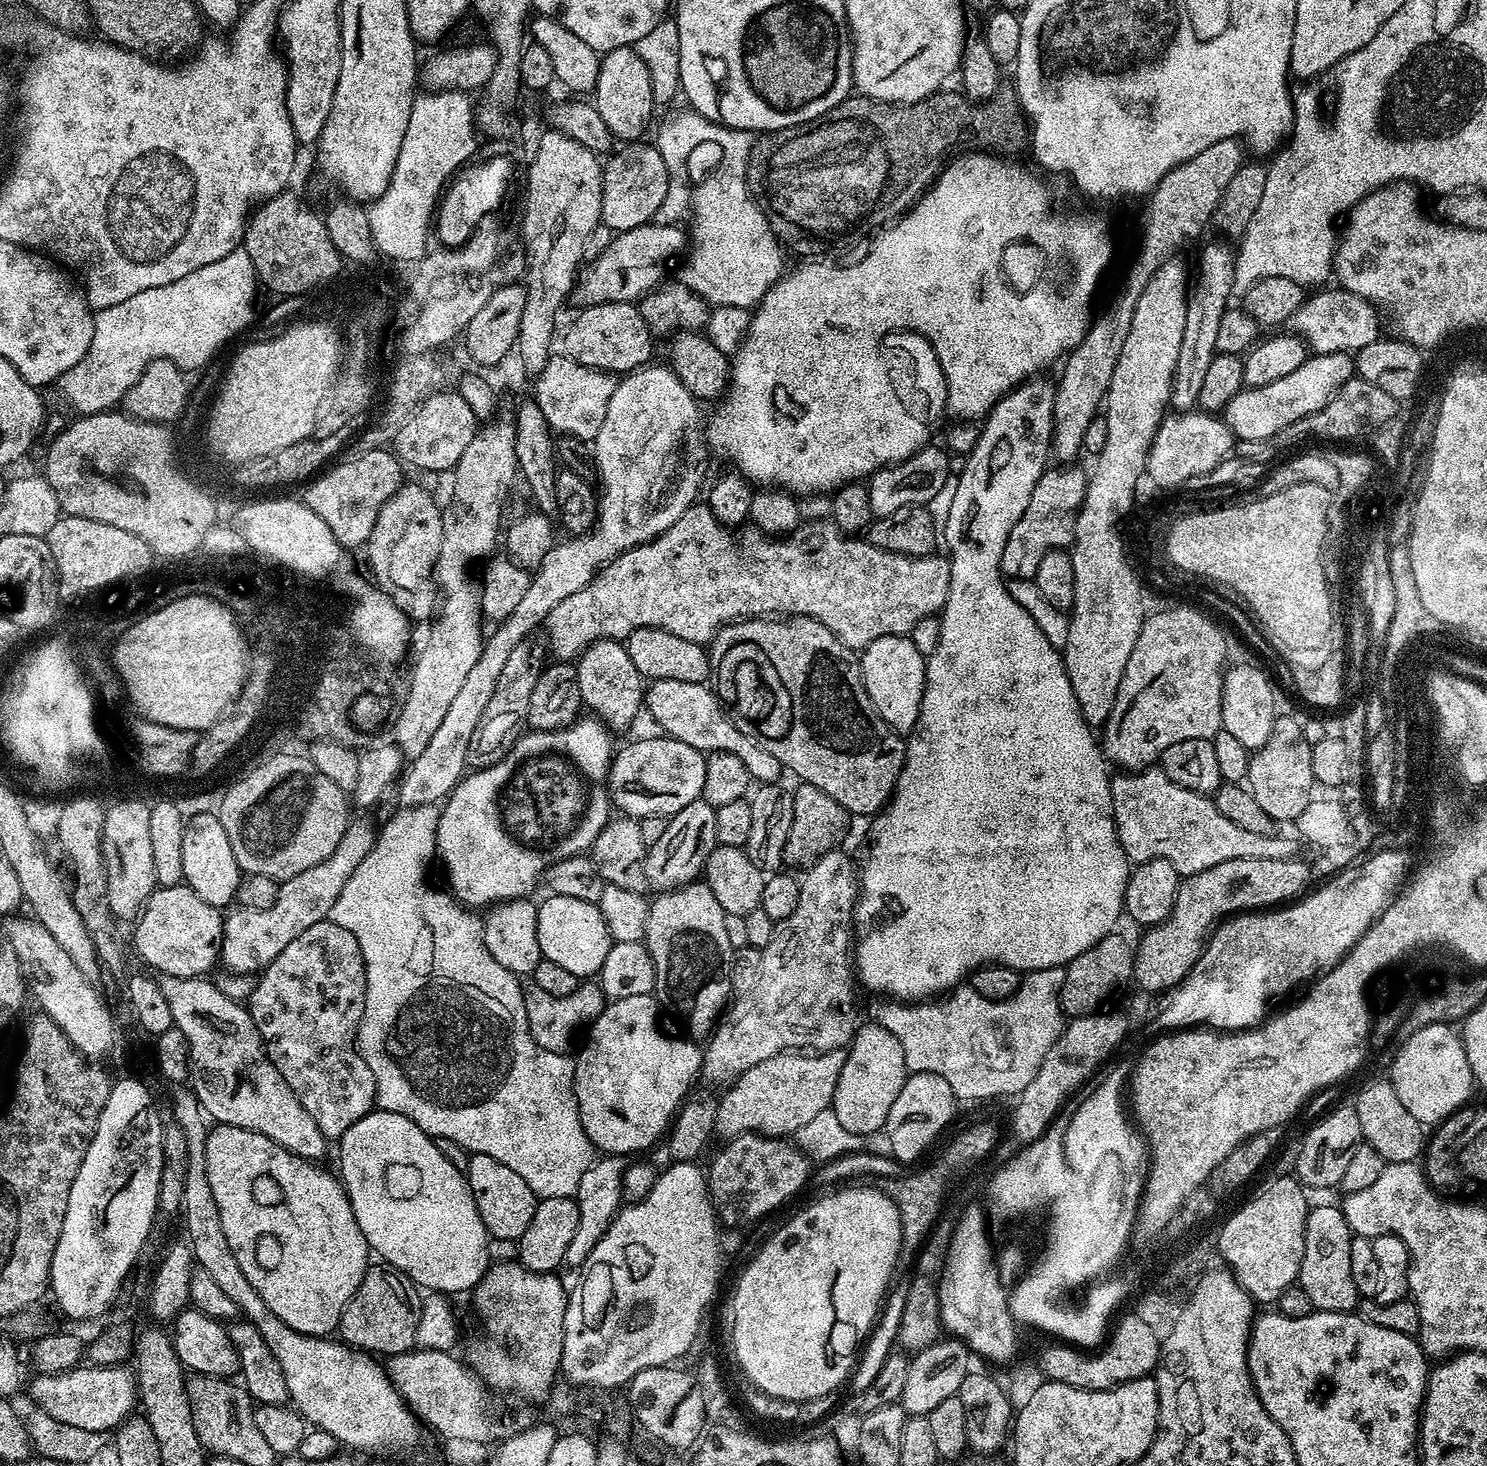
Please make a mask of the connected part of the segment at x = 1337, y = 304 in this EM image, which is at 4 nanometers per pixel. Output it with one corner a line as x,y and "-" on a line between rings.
1339,286
1321,287
1309,295
1294,310
1290,317
1291,331
1299,334
1306,341
1313,353
1347,352
1355,354
1362,346
1370,346
1370,342
1381,339
1380,316
1376,305
1358,294
1348,292

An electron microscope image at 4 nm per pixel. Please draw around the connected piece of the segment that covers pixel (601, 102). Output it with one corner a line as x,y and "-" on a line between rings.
635,47
615,48
603,53
594,89
594,103
598,114
602,114
602,122
610,126
617,141
636,142
643,137
640,135
647,130
648,123
652,120
654,103
650,70

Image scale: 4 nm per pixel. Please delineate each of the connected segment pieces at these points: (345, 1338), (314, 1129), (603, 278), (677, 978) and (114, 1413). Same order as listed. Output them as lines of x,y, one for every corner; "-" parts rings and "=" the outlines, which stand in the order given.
391,1266
379,1267
369,1267
358,1290
352,1295
350,1302
346,1302
342,1310
338,1336
350,1348
369,1353
376,1358
391,1358
403,1352
411,1352
417,1347
422,1292
403,1272
398,1272
=
161,975
160,989
170,1005
173,1025
182,1030
188,1044
187,1076
190,1076
192,1094
203,1106
204,1112
215,1122
238,1126
242,1129
262,1133
284,1149
290,1150
304,1160
318,1162
326,1152
328,1138
324,1136
310,1112
298,1101
281,1071
274,1066
263,1049
263,1040
251,1011
241,1002
224,993
218,985
207,977
185,977
=
653,222
634,226
632,230
615,233
612,241
601,253
593,255
579,269
570,300
577,309
589,308
606,302
639,301
648,292
655,290
665,279
668,260
683,253
686,248
686,232
676,222
=
693,882
672,891
661,891
651,901
644,931
648,952
656,967
655,995
665,1009
677,1012
688,1023
691,1035
707,1037
729,1007
734,949
726,934
726,913
707,883
=
77,1366
69,1372
51,1372
45,1376
36,1374
31,1377
26,1392
32,1395
35,1407
41,1412
85,1430
111,1433
120,1423
133,1415
138,1404
136,1378
124,1366

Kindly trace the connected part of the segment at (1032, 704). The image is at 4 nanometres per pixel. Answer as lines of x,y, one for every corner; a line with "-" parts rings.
1033,378
1033,379
1031,379
1031,380
1025,380
1025,381
1024,381
1024,383
1023,383
1023,384
1017,384
1017,385
1015,385
1015,387
1013,387
1013,388
1012,388
1012,390
1011,390
1011,391
1009,391
1009,392
1008,392
1008,393
1007,393
1007,394
1006,394
1006,395
1005,395
1005,396
1003,396
1003,398
1001,398
1001,399
1000,399
1000,401
998,401
998,403
996,403
996,404
995,404
995,405
994,405
994,407
993,407
993,409
992,409
992,411
991,411
991,412
989,412
989,413
987,413
987,416
986,416
986,419
985,419
985,420
984,420
984,421
983,421
983,423
984,423
984,422
985,422
985,424
983,424
983,423
981,423
981,424
980,424
980,425
979,425
979,429
980,429
980,437
979,437
979,438
978,438
978,446
974,446
974,450
973,450
973,451
972,451
972,452
969,452
969,453
968,453
968,455
967,455
967,458
968,458
968,461
967,461
967,462
966,462
966,470
965,470
965,472
964,472
964,473
963,473
963,474
962,474
962,475
961,475
961,476
957,476
957,477
956,477
956,489
955,489
955,490
954,490
954,498
953,498
953,499
952,499
952,501
951,501
951,502
950,502
950,514
949,514
949,515
948,515
948,517
947,517
947,518
946,518
946,526
945,526
945,527
944,527
944,528
943,528
943,530
942,530
942,540
943,540
943,543
944,543
944,540
945,540
945,542
946,542
946,543
948,543
948,549
946,549
946,555
947,555
947,557
948,557
948,559
949,559
949,561
950,561
950,590
949,590
949,591
948,591
948,597
947,597
947,598
946,598
946,602
945,602
945,603
944,603
944,607
943,607
943,609
942,609
942,611
941,611
941,612
940,612
940,613
939,613
939,616
938,616
938,619
939,619
939,621
940,621
940,637
939,637
939,638
938,638
938,642
937,642
937,643
936,643
936,648
935,648
935,649
934,649
934,651
932,651
932,652
931,652
931,653
930,653
930,655
929,655
929,656
927,656
927,658
926,658
926,663
925,663
925,665
924,665
924,693
923,693
923,694
922,694
922,706
921,706
921,707
920,707
920,713
919,713
919,714
918,714
918,722
917,722
917,723
916,723
916,726
915,726
915,731
913,731
913,732
912,732
912,733
911,733
911,735
909,735
909,736
908,736
908,737
907,737
907,740
906,740
906,747
905,747
905,750
904,750
904,765
903,765
903,766
902,766
902,770
901,770
901,771
900,771
900,773
899,773
899,774
898,774
898,782
897,782
897,783
896,783
896,788
895,788
895,790
894,790
894,791
892,791
892,796
891,796
891,797
890,797
890,799
888,799
888,803
887,803
887,804
885,804
885,805
884,805
884,807
883,807
883,809
882,809
882,810
881,810
881,811
879,811
879,812
877,812
877,813
876,813
876,815
875,815
875,817
874,817
874,819
873,819
873,820
872,820
872,821
871,821
871,824
872,824
872,823
873,823
873,824
872,824
872,829
870,829
870,830
869,830
869,832
868,832
868,853
866,853
866,854
865,854
865,856
864,856
864,865
863,865
863,864
862,864
862,863
861,863
861,864
860,864
860,865
859,865
859,868
858,868
858,888
859,888
859,892
858,892
858,895
857,895
857,898
856,898
856,914
855,914
855,917
854,917
854,928
855,928
855,931
856,931
856,932
857,932
857,933
859,933
859,936
858,936
858,939
857,939
857,940
856,940
856,941
855,941
855,944
854,944
854,972
855,972
855,975
856,975
856,976
857,976
857,977
858,977
858,980
859,980
859,983
860,983
860,984
861,984
861,985
863,985
863,987
864,987
864,984
865,984
865,986
866,986
866,987
868,987
868,988
869,988
869,990
870,990
870,991
872,991
872,992
881,992
881,994
882,994
882,995
884,995
884,998
891,998
891,999
893,999
893,1000
899,1000
899,1001
901,1001
901,1002
923,1002
923,1001
925,1001
925,1000
927,1000
927,999
929,999
929,998
936,998
936,997
939,997
939,996
940,996
940,995
941,995
941,994
947,994
947,993
949,993
949,992
951,992
951,991
952,991
952,989
953,989
953,988
955,988
955,987
957,987
957,986
960,986
960,985
963,985
963,984
964,984
964,983
965,983
965,981
967,981
967,980
968,980
968,979
969,979
969,977
971,977
971,975
972,975
972,973
973,973
973,972
975,972
975,971
976,971
976,969
977,969
977,968
983,968
983,967
985,967
985,966
999,966
999,967
1002,967
1002,968
1013,968
1013,970
1015,970
1015,972
1018,972
1018,973
1021,973
1021,974
1027,974
1027,973
1030,973
1030,972
1037,972
1037,971
1038,971
1038,970
1046,970
1046,969
1047,969
1047,968
1064,968
1064,967
1065,967
1065,966
1066,966
1066,965
1067,965
1067,964
1069,964
1069,963
1070,963
1070,962
1071,962
1071,960
1073,960
1073,959
1074,959
1074,958
1078,958
1078,954
1082,954
1082,953
1083,953
1083,952
1085,952
1085,951
1086,951
1086,950
1090,950
1090,946
1094,946
1094,945
1095,945
1095,944
1097,944
1097,943
1098,943
1098,942
1102,942
1102,938
1106,938
1106,937
1107,937
1107,936
1111,936
1111,935
1113,935
1113,933
1115,933
1115,932
1116,932
1116,931
1117,931
1117,928
1116,928
1116,923
1118,923
1118,922
1119,922
1119,920
1120,920
1120,916
1121,916
1121,920
1122,920
1122,913
1123,913
1123,912
1124,912
1124,891
1125,891
1125,890
1126,890
1126,886
1127,886
1127,885
1128,885
1128,873
1129,873
1129,871
1130,871
1130,861
1129,861
1129,859
1128,859
1128,855
1126,855
1126,854
1125,854
1125,852
1124,852
1124,851
1123,851
1123,850
1122,850
1122,846
1121,846
1121,845
1120,845
1120,839
1119,839
1119,838
1118,838
1118,834
1117,834
1117,833
1116,833
1116,820
1115,820
1115,819
1114,819
1114,818
1113,818
1113,817
1112,817
1112,782
1111,782
1111,779
1110,779
1110,771
1109,771
1109,772
1108,772
1108,768
1109,768
1109,769
1110,769
1110,764
1109,764
1109,761
1108,761
1108,760
1107,760
1107,759
1106,759
1106,757
1105,757
1105,755
1104,755
1104,753
1103,753
1103,751
1102,751
1102,744
1101,744
1101,741
1100,741
1100,740
1099,740
1099,739
1097,739
1097,737
1096,737
1096,740
1095,740
1095,738
1094,738
1094,737
1092,737
1092,736
1095,736
1095,735
1094,735
1094,732
1093,732
1093,729
1091,729
1091,728
1089,728
1089,727
1088,727
1088,723
1087,723
1087,722
1085,722
1085,720
1084,720
1084,719
1083,719
1083,718
1082,718
1082,710
1081,710
1081,709
1080,709
1080,707
1079,707
1079,706
1078,706
1078,698
1074,698
1074,686
1070,686
1070,678
1069,678
1069,677
1068,677
1068,675
1067,675
1067,674
1066,674
1066,666
1065,666
1065,665
1064,665
1064,657
1063,657
1063,655
1061,655
1061,653
1060,653
1060,652
1059,652
1059,651
1058,651
1058,649
1057,649
1057,648
1056,648
1056,647
1054,647
1054,646
1053,646
1053,645
1052,645
1052,643
1051,643
1051,642
1050,642
1050,638
1046,638
1046,634
1042,634
1042,630
1041,630
1041,629
1040,629
1040,627
1039,627
1039,626
1038,626
1038,622
1034,622
1034,618
1033,618
1033,617
1032,617
1032,615
1031,615
1031,614
1029,614
1029,613
1028,613
1028,612
1027,612
1027,611
1026,611
1026,610
1025,610
1025,609
1024,609
1024,607
1022,607
1022,605
1021,605
1021,604
1019,604
1019,603
1018,603
1018,602
1014,602
1014,598
1013,598
1013,597
1012,597
1012,595
1011,595
1011,594
1010,594
1010,590
1009,590
1009,589
1008,589
1008,585
1007,585
1007,583
1006,583
1006,577
1005,577
1005,575
1004,575
1004,573
1003,573
1003,572
1001,572
1001,571
1000,571
1000,563
1001,563
1001,562
1002,562
1002,550
1003,550
1003,549
1004,549
1004,547
1005,547
1005,546
1006,546
1006,538
1010,538
1010,530
1014,530
1014,522
1018,522
1018,518
1022,518
1022,514
1023,514
1023,513
1024,513
1024,512
1025,512
1025,511
1026,511
1026,509
1027,509
1027,508
1031,508
1031,507
1033,507
1033,505
1032,505
1032,503
1031,503
1031,502
1030,502
1030,494
1034,494
1034,486
1038,486
1038,478
1042,478
1042,474
1043,474
1043,473
1044,473
1044,472
1045,472
1045,470
1046,470
1046,465
1047,465
1047,464
1048,464
1048,463
1049,463
1049,461
1048,461
1048,462
1047,462
1047,460
1048,460
1048,456
1049,456
1049,457
1050,457
1050,449
1051,449
1051,446
1052,446
1052,414
1053,414
1053,412
1054,412
1054,398
1055,398
1055,397
1056,397
1056,390
1055,390
1055,387
1054,387
1054,384
1053,384
1053,381
1052,381
1052,380
1051,380
1051,379
1050,379
1050,380
1049,380
1049,381
1048,381
1048,380
1040,380
1040,379
1044,379
1044,378

